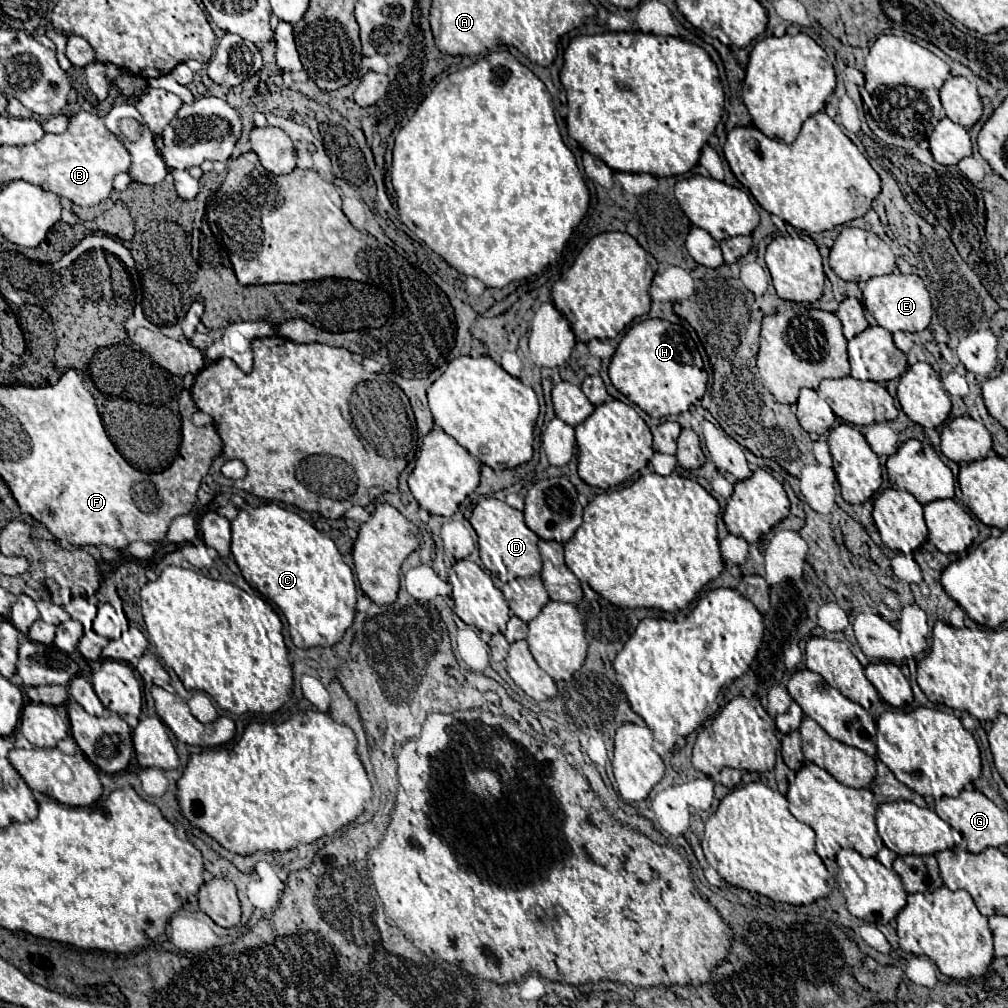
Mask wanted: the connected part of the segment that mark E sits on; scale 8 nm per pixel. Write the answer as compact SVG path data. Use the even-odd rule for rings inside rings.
M887 274L871 278L863 290L863 306L867 310L867 320L871 326L883 326L889 332L921 332L931 322L931 300L923 280L915 274Z

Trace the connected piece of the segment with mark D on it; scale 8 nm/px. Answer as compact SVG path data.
M485 498L473 508L469 522L471 522L473 530L477 532L481 562L491 572L491 576L502 580L502 584L541 572L541 556L539 556L539 548L537 548L539 536L525 526L523 512L507 506L501 500Z

